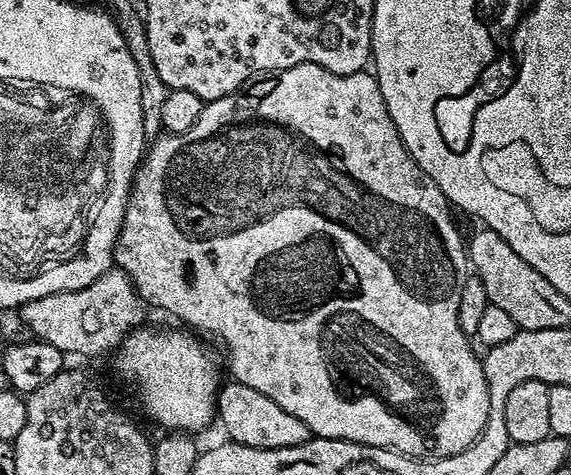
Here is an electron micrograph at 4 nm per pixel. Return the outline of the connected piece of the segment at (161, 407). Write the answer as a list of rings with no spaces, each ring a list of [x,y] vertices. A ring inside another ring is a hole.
[[[147,327],[136,328],[120,342],[113,353],[115,368],[121,379],[135,387],[144,410],[163,430],[196,434],[217,416],[215,368],[203,349],[204,341],[187,330],[174,332],[167,328],[162,332]]]

